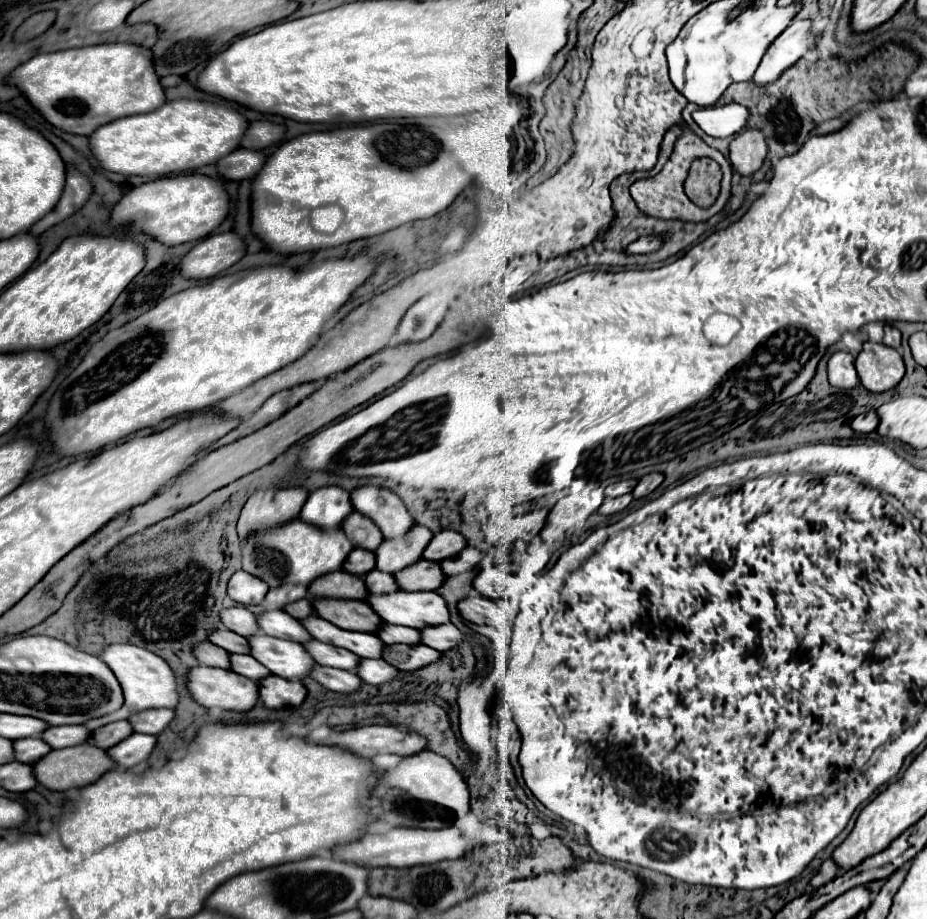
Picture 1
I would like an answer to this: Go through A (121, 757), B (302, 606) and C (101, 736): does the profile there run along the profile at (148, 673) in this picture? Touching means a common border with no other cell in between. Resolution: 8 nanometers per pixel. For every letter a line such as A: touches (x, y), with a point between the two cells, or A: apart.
A: apart
B: apart
C: touches (109, 724)

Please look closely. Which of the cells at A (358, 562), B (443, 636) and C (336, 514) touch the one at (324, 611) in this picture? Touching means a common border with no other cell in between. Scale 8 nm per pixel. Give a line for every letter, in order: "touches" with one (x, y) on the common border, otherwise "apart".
A: apart
B: apart
C: apart

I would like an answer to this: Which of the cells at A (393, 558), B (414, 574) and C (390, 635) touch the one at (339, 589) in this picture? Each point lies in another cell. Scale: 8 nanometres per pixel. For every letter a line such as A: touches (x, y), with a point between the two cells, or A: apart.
A: apart
B: apart
C: apart

